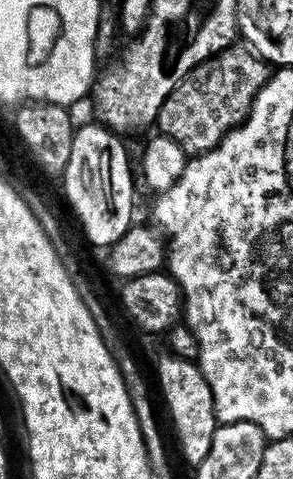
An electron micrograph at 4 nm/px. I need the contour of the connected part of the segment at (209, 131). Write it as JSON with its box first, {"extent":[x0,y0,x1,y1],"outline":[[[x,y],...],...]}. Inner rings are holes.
{"extent":[155,44,270,152],"outline":[[[232,44],[219,51],[215,56],[196,67],[172,94],[160,105],[160,113],[156,115],[155,125],[160,126],[159,133],[166,138],[173,138],[188,152],[203,152],[213,150],[216,143],[229,130],[240,125],[248,117],[256,94],[268,82],[270,77],[269,63],[259,54],[253,52],[247,45]]]}

